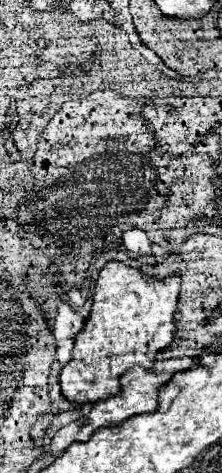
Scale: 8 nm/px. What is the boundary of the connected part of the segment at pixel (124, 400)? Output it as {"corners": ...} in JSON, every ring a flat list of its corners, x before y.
{"corners":[[178,357,178,359,166,359,166,367,162,373,154,371,154,369,144,369,144,367,132,367,130,371,124,371,120,375,120,393,118,395,112,395,108,397,106,401,98,401,92,405,90,413,86,417,80,417,78,421,62,427,50,441,50,445,44,449,52,455,56,453,62,453,70,447,70,443,74,441,88,441,96,429,100,427,112,427,112,425,118,425,122,421,126,421,128,417,132,415,138,415,138,413,148,413,148,411,154,411,156,405,158,405,158,389,176,373,176,371,184,371,186,367,192,367,194,365,194,359,192,357]]}

